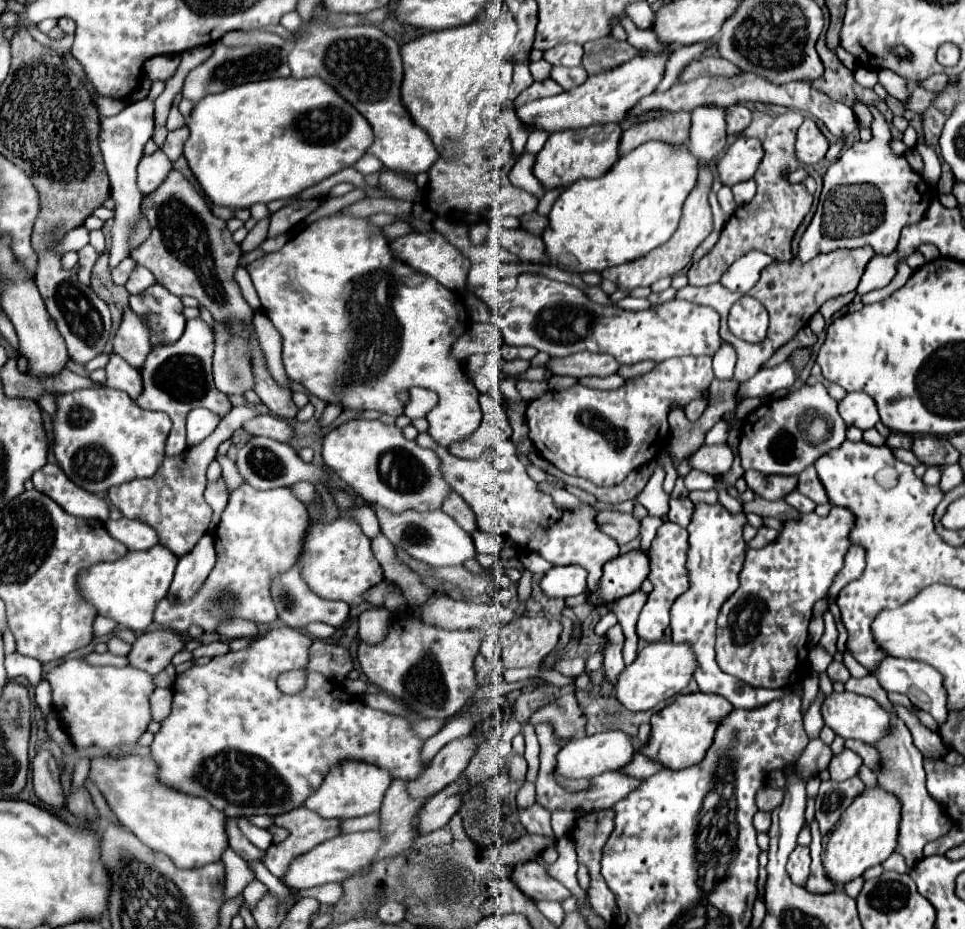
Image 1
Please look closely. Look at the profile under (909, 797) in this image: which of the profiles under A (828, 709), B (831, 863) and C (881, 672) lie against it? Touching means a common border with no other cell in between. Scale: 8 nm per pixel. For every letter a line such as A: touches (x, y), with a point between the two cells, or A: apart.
A: touches (879, 705)
B: touches (899, 812)
C: touches (878, 682)

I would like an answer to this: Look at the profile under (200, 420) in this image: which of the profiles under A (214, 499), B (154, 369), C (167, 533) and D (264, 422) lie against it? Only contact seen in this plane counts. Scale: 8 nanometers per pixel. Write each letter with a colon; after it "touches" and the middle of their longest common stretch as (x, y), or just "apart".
A: apart
B: touches (186, 417)
C: touches (206, 436)
D: apart

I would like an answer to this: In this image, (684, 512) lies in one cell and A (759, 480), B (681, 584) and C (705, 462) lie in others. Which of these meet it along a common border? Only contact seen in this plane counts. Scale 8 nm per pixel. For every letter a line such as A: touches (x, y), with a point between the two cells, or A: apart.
A: apart
B: touches (677, 524)
C: apart

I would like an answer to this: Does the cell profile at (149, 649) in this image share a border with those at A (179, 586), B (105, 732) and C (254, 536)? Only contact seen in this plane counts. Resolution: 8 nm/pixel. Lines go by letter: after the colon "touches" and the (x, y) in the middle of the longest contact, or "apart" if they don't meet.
A: apart
B: touches (139, 669)
C: touches (176, 632)

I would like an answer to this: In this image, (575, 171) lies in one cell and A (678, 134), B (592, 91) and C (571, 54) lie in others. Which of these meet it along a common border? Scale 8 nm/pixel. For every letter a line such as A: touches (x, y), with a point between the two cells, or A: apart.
A: touches (618, 144)
B: touches (584, 127)
C: apart

